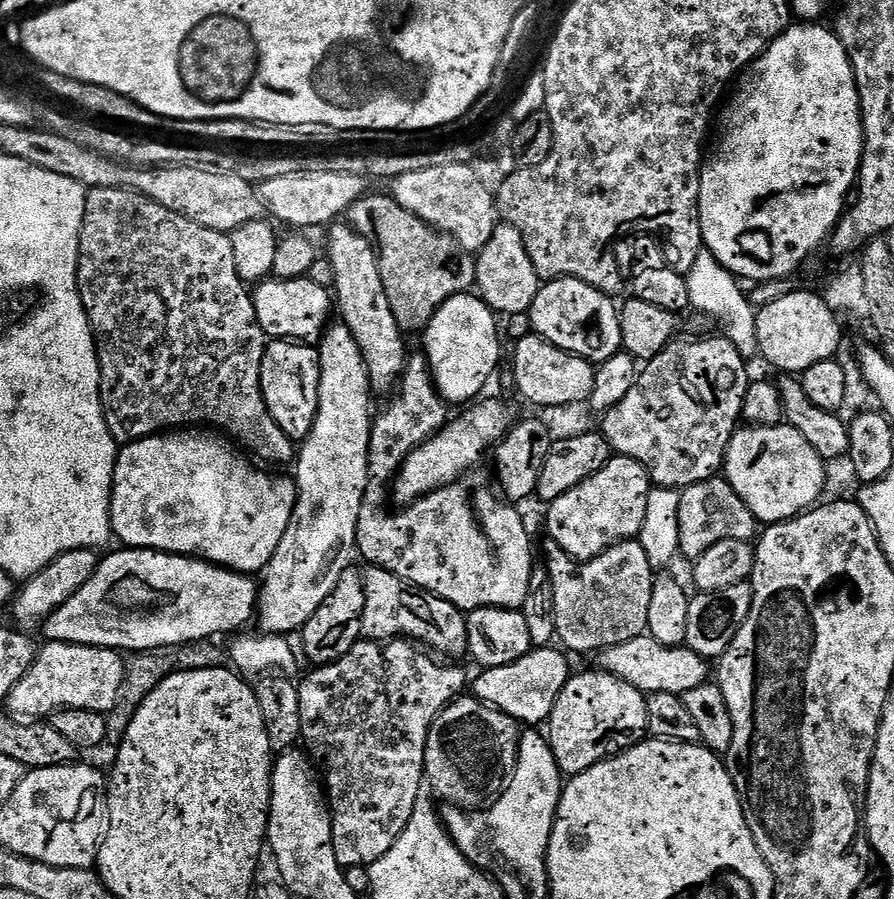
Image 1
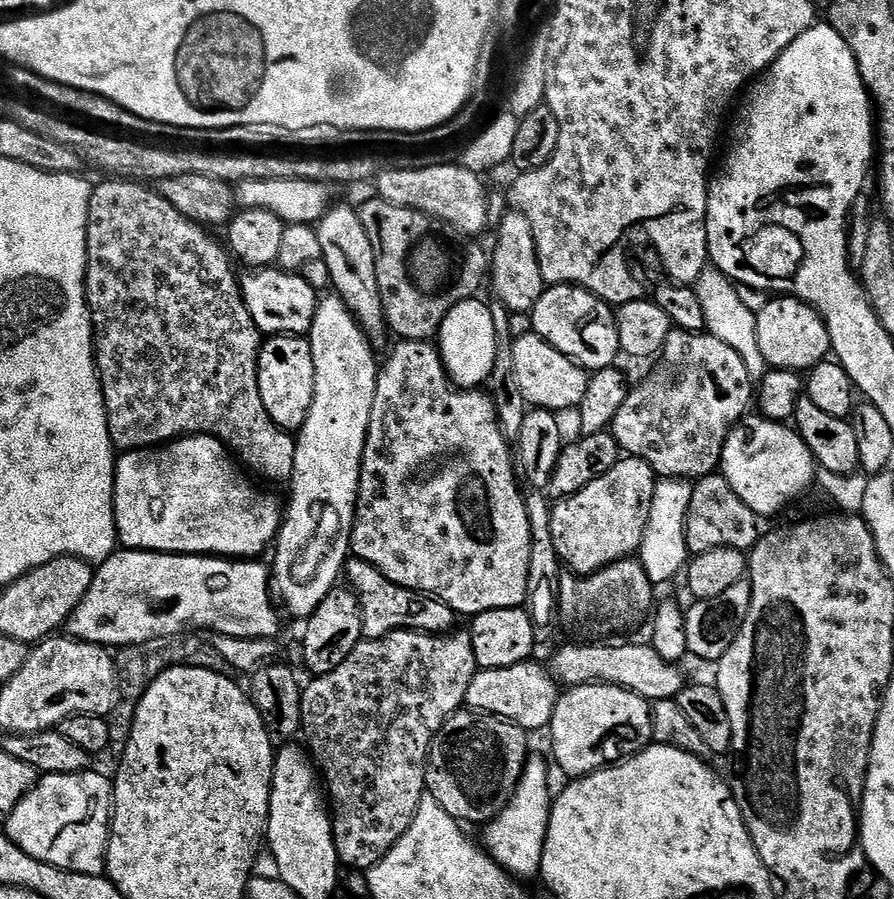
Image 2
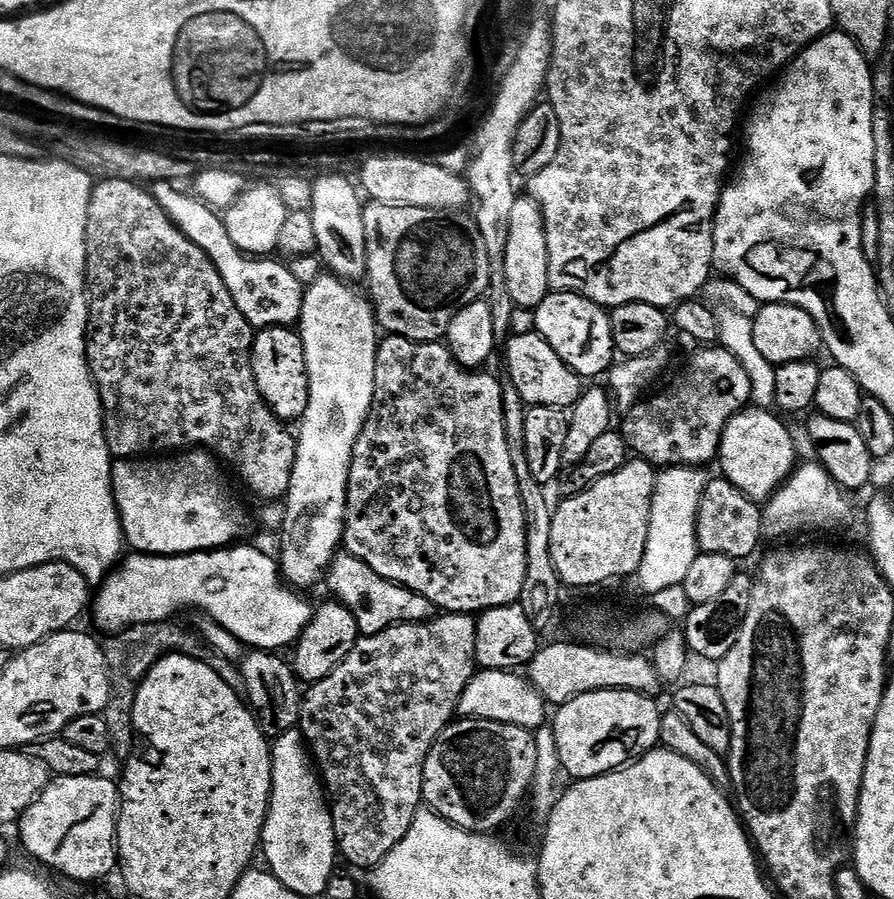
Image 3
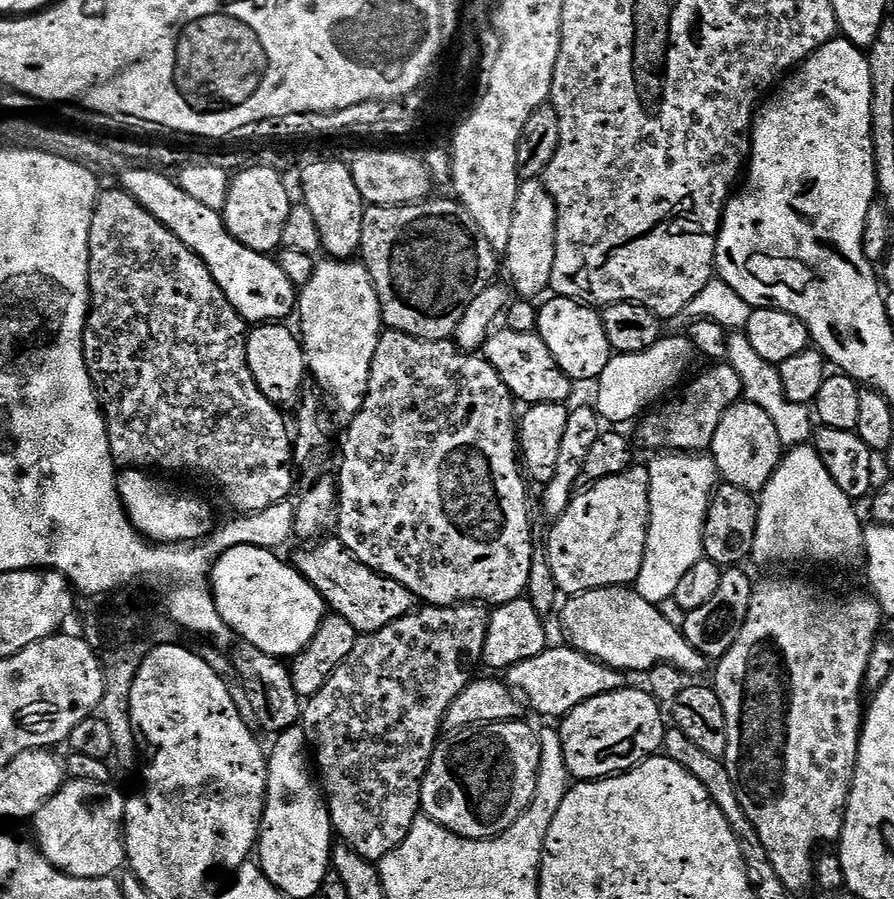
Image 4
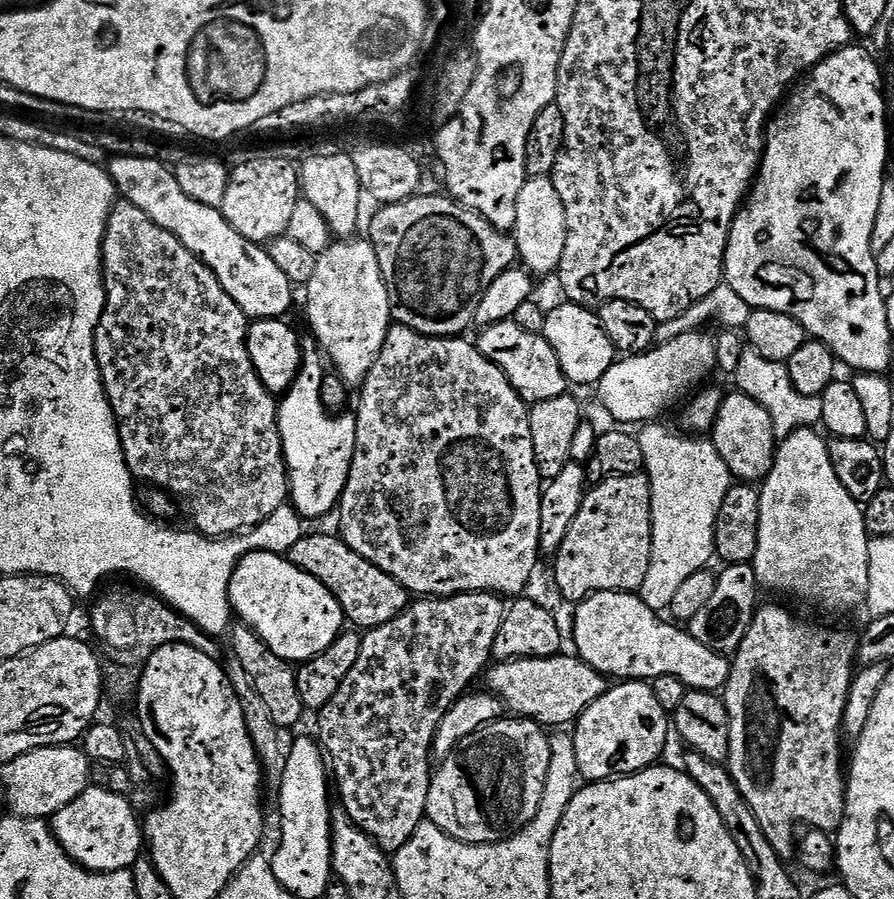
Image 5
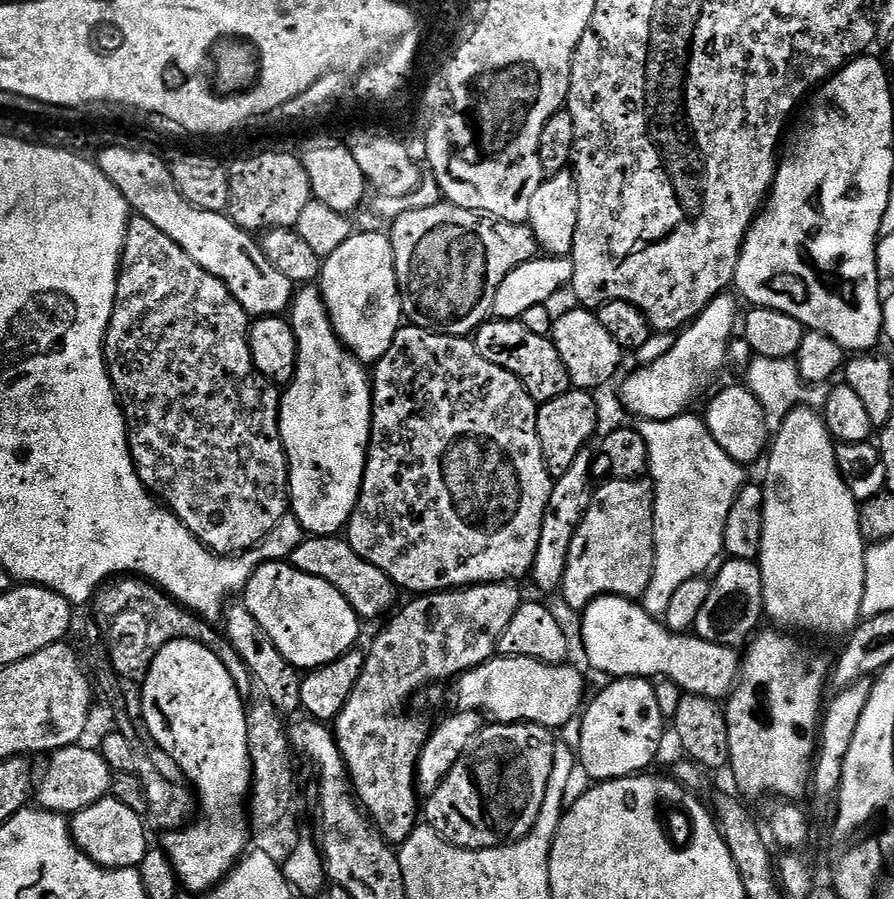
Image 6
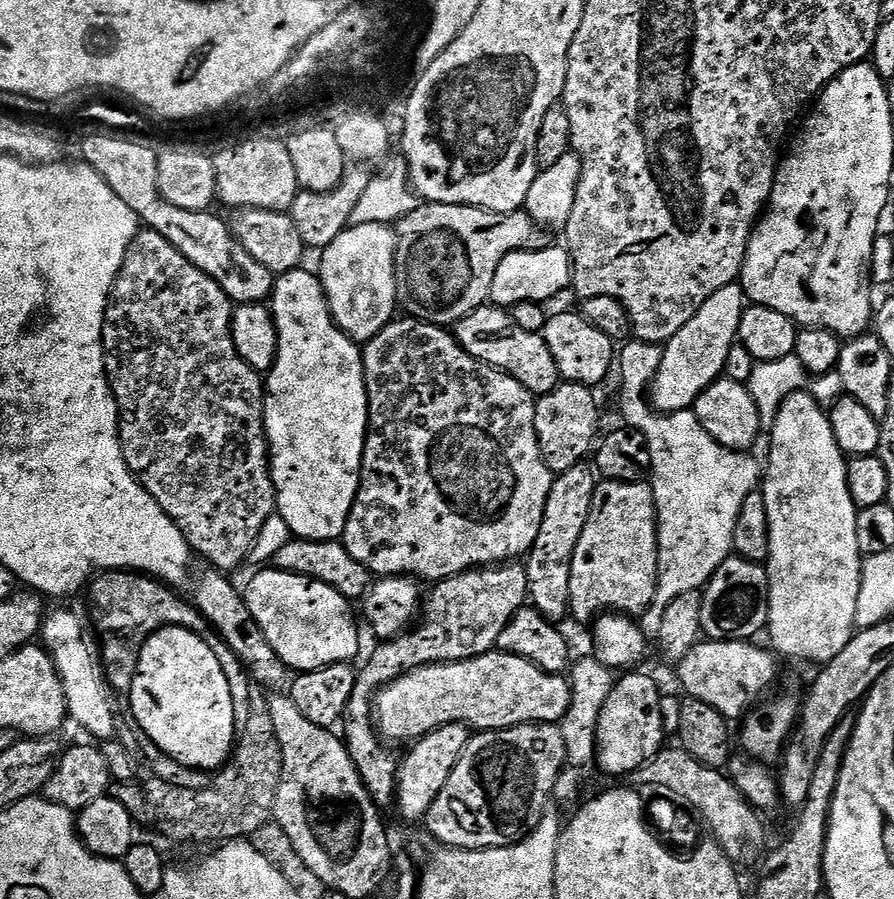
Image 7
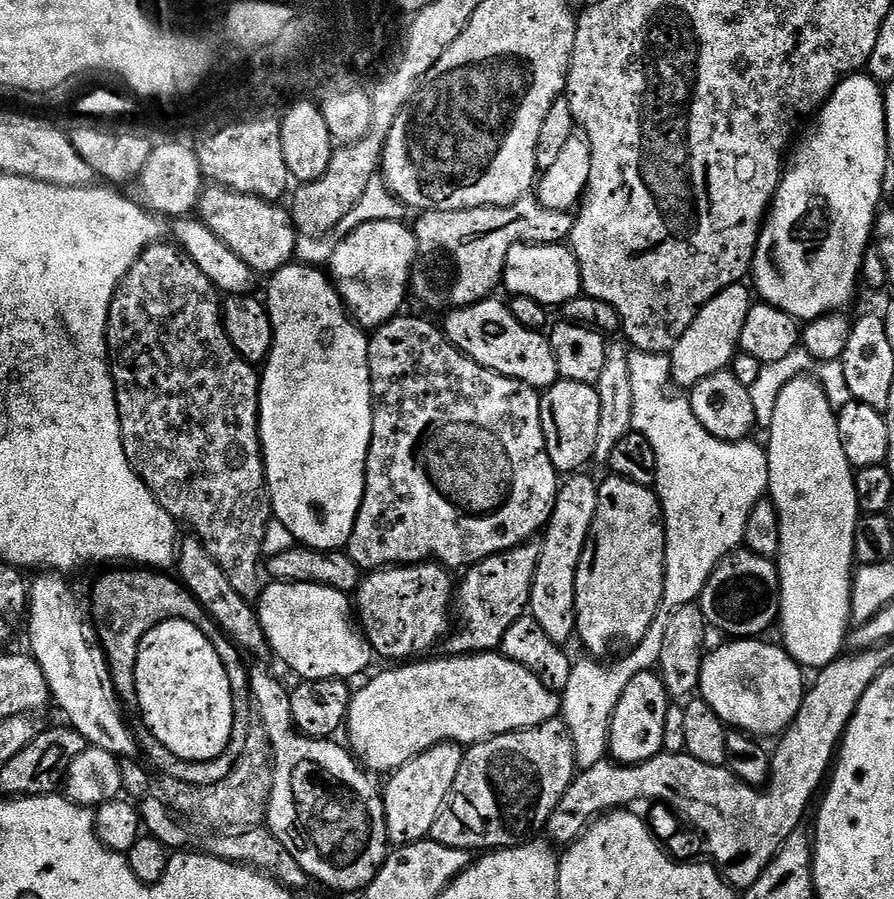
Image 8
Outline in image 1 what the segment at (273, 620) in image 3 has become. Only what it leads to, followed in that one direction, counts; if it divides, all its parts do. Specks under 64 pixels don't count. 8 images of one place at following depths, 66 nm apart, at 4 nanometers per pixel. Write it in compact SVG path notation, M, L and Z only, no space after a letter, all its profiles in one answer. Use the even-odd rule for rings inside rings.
M129 548L112 552L101 559L94 578L70 598L42 625L44 640L67 644L89 644L95 648L114 648L128 654L143 654L152 648L193 644L196 640L212 640L219 632L232 632L253 623L258 612L258 584L251 575L209 564L207 560L178 556L171 552L155 552L153 548Z

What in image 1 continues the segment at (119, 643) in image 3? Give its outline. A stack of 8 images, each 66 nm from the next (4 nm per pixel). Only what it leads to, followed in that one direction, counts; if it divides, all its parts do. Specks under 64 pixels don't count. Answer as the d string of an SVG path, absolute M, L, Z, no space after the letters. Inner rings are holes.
M196 640L193 644L179 644L178 646L166 646L165 648L152 648L143 654L132 654L127 657L124 665L124 685L120 691L118 702L107 713L108 739L112 746L120 745L126 738L126 730L130 730L130 722L134 714L138 714L138 706L146 702L146 698L166 678L170 678L175 672L189 672L190 670L210 670L222 668L226 664L226 652L212 640Z

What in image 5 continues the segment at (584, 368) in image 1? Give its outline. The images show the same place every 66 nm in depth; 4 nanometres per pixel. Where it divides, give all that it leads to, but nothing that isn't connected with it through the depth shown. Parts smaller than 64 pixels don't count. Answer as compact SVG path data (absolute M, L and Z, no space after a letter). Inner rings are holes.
M511 319L489 324L481 332L484 333L478 339L480 353L503 370L525 404L533 406L546 402L547 399L558 398L569 391L570 385L562 370L562 362L558 362L558 354L554 354L550 342L541 333L522 330L522 326Z

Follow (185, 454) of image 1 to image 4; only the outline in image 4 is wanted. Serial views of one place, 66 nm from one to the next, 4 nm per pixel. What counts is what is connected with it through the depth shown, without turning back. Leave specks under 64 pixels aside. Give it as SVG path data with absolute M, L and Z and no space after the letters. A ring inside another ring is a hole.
M131 466L119 473L121 499L137 531L157 544L191 544L211 537L214 532L211 506L202 497L175 488L168 480L171 479Z

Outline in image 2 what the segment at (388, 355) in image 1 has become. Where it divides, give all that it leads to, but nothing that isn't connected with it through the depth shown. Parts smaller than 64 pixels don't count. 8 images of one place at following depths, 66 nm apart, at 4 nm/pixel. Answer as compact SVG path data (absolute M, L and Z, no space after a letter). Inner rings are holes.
M338 204L329 207L320 223L315 225L318 242L322 242L322 254L326 267L330 269L335 295L352 311L369 340L379 342L384 335L389 335L390 329L384 317L382 294L378 290L374 246L370 242L370 234L366 234L366 226L362 226L359 211L348 204Z

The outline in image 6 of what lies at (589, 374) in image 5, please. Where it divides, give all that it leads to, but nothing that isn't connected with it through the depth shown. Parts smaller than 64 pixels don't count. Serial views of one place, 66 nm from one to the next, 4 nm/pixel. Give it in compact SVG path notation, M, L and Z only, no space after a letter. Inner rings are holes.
M576 306L573 312L557 315L552 322L550 339L577 389L600 388L620 368L622 349L618 342L614 342L614 338L610 338L610 333L606 326L602 326L599 315L587 307Z

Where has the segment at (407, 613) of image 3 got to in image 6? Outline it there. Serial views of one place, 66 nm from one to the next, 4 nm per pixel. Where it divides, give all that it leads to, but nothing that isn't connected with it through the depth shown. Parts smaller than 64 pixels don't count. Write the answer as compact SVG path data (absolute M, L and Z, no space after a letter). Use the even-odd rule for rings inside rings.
M309 535L291 552L290 563L298 572L330 582L330 586L334 586L334 590L338 590L338 594L342 594L342 598L350 602L356 615L365 621L382 615L387 610L388 603L398 595L398 589L392 579L382 570L378 570L378 566L366 562L366 558L359 556L348 545L347 539L339 535Z

